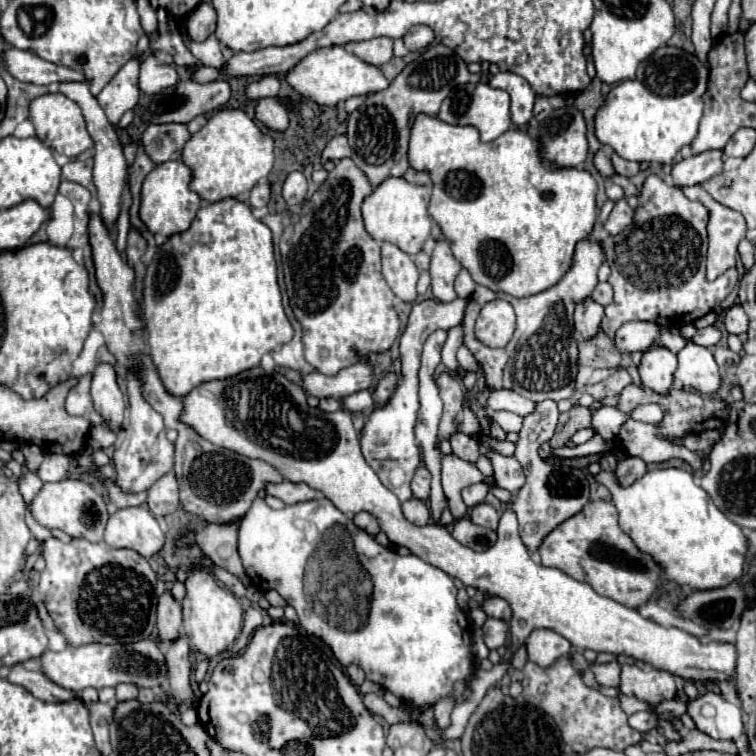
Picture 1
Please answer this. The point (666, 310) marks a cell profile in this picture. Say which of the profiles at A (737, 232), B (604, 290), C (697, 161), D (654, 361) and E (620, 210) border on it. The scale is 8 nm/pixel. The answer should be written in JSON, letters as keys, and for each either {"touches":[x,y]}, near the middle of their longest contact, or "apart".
{"A":{"touches":[707,236]},"B":{"touches":[612,292]},"C":{"touches":[675,186]},"D":"apart","E":{"touches":[632,219]}}

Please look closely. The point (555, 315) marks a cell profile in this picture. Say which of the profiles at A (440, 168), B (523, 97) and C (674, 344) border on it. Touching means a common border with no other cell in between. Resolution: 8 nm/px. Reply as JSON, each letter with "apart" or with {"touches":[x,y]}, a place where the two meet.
{"A":{"touches":[545,288]},"B":"apart","C":"apart"}

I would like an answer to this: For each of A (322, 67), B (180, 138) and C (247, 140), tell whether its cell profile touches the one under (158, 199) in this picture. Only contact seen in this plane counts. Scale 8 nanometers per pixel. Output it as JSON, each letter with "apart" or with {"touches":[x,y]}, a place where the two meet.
{"A":"apart","B":{"touches":[168,160]},"C":{"touches":[190,181]}}

